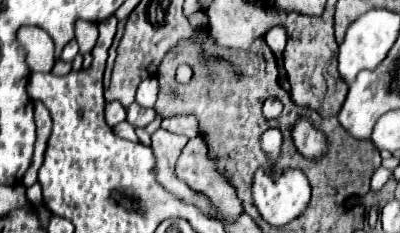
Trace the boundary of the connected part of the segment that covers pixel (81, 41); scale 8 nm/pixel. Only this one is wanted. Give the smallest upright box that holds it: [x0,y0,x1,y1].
[76,21,96,53]

